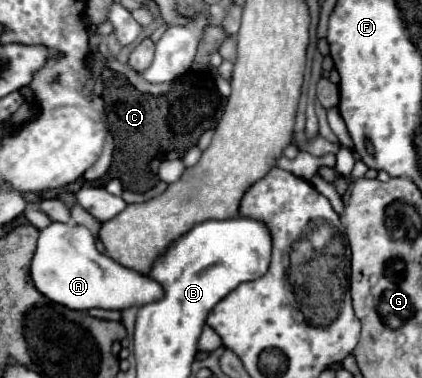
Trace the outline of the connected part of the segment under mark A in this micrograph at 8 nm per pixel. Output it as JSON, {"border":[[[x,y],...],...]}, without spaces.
{"border":[[[51,223],[39,231],[36,251],[31,263],[31,277],[35,287],[55,303],[69,309],[111,309],[123,311],[127,307],[141,307],[163,297],[163,287],[135,269],[115,263],[95,247],[95,237],[87,227]]]}

